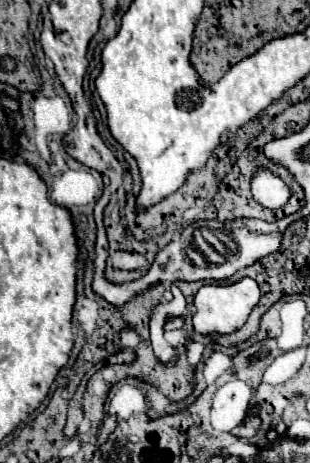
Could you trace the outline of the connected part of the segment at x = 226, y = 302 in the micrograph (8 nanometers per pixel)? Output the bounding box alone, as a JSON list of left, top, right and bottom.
[194,283,260,335]

